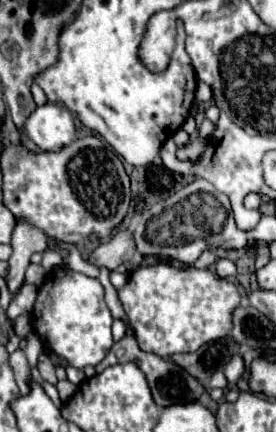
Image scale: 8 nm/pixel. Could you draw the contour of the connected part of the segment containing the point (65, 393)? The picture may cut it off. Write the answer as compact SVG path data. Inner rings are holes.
M58 381L58 383L56 383L56 389L58 389L58 395L60 395L62 403L66 403L66 401L74 395L76 385L72 385L70 381Z

